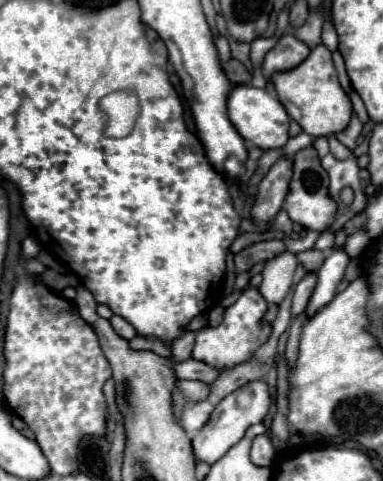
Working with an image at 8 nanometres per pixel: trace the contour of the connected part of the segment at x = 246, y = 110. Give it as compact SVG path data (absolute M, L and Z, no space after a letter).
M233 85L229 97L227 97L227 113L235 129L245 141L255 143L261 149L273 149L283 147L289 139L287 127L289 127L289 115L279 103L279 99L271 97L267 89L257 89L251 85Z

